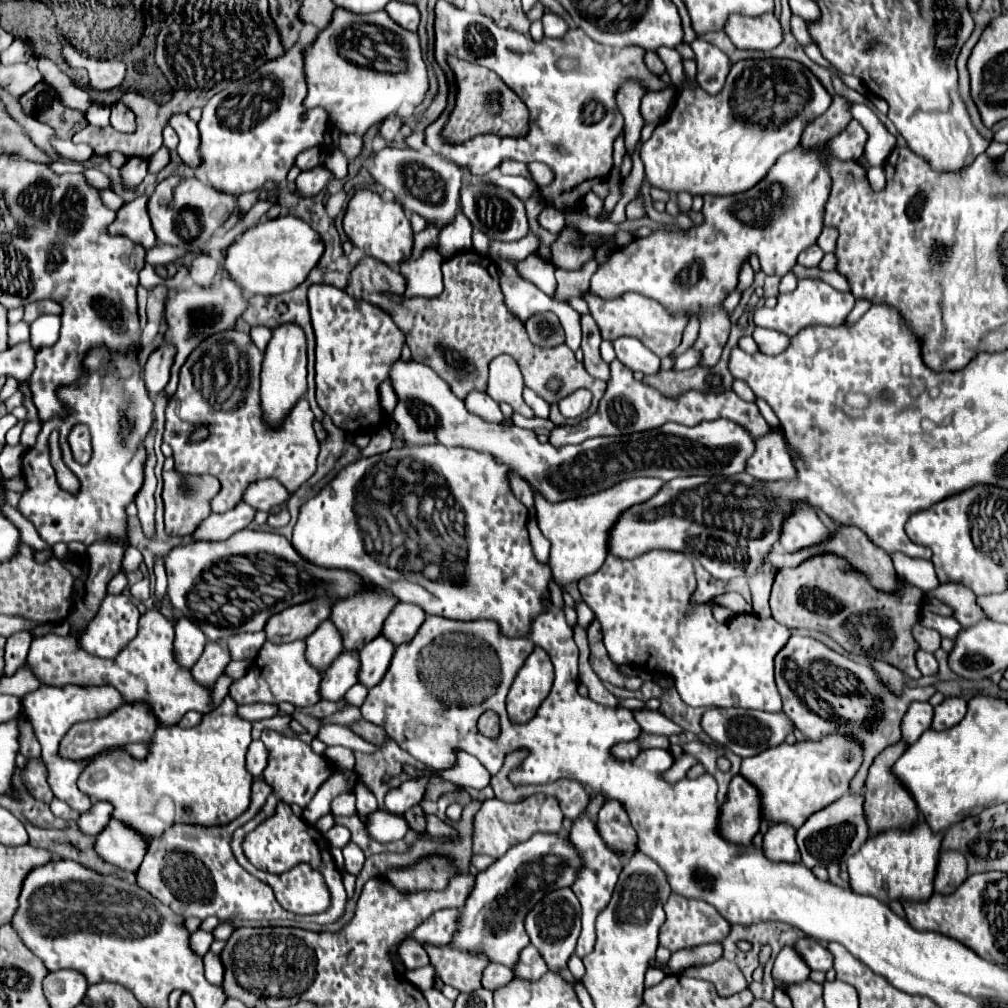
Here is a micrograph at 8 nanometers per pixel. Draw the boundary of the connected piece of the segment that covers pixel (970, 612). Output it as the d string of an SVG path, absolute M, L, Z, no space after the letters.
M945 583L945 585L939 585L937 589L933 589L929 595L943 601L947 607L951 607L955 613L955 619L961 623L963 629L973 627L979 621L987 619L985 611L977 603L977 595L971 589L967 589L965 585L961 587L959 583Z

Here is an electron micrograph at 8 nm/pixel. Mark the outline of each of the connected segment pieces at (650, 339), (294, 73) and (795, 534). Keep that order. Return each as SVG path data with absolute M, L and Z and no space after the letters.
M587 293L585 301L589 303L589 311L599 325L603 339L615 339L615 337L623 337L623 335L637 337L657 357L667 357L679 347L683 329L689 321L689 317L683 317L683 313L679 313L679 317L671 317L671 313L667 313L663 309L663 305L659 305L659 301L647 299L639 293L623 293L619 299L615 299L615 303L603 301L603 299Z
M295 45L291 51L287 51L283 57L273 59L265 65L261 65L255 73L245 77L245 83L233 81L209 99L207 107L203 107L203 115L199 121L199 133L201 133L201 145L199 153L203 157L201 161L201 173L207 177L207 181L223 193L241 195L247 191L255 191L263 187L265 181L281 183L289 169L293 167L293 161L297 153L309 149L309 147L321 147L323 145L323 133L329 125L327 113L323 109L305 109L301 103L307 95L305 79L303 79L303 49Z
M795 505L795 513L783 521L783 535L779 537L779 543L785 551L797 551L827 537L829 529L823 525L823 521L805 505Z

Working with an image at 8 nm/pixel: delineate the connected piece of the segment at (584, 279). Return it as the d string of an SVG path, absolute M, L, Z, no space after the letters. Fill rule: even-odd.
M589 261L585 263L583 269L579 271L555 271L555 279L557 279L557 289L555 289L555 297L559 301L571 299L571 297L579 297L583 299L585 293L589 291L589 281L593 277L597 269L597 261Z

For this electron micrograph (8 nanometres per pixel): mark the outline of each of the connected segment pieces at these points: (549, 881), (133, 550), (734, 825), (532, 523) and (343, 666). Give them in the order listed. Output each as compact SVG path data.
M537 833L529 841L511 847L485 871L477 873L475 885L459 909L457 929L451 939L451 947L467 953L481 951L489 961L511 967L517 961L519 951L529 943L525 933L525 917L531 907L543 899L545 893L561 887L569 887L575 881L575 869L579 857L567 837L553 833Z
M129 545L125 549L125 557L123 557L123 573L129 573L129 571L135 571L139 567L139 563L143 561L143 555L137 547Z
M735 775L729 785L727 801L721 805L719 833L735 845L749 845L759 831L759 821L761 803L757 789L741 775Z
M529 517L527 529L529 529L529 537L531 537L531 545L533 545L535 557L537 557L541 563L547 563L547 557L549 557L549 541L547 541L547 539L543 537L543 533L539 531L535 517Z
M341 653L333 665L323 673L323 681L319 685L319 695L325 701L341 701L347 689L351 689L357 683L357 669L359 659L357 653Z

